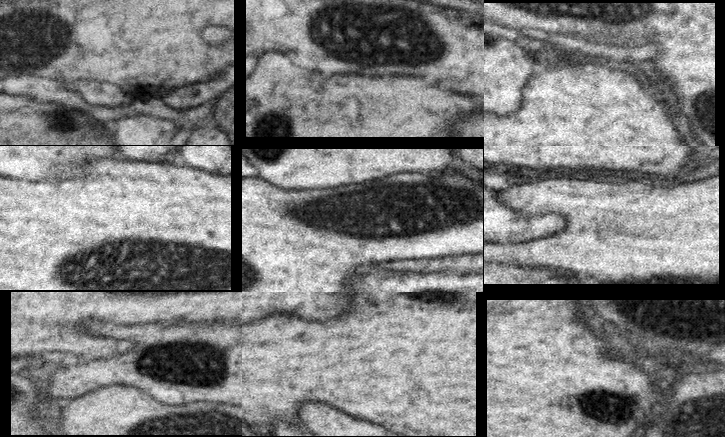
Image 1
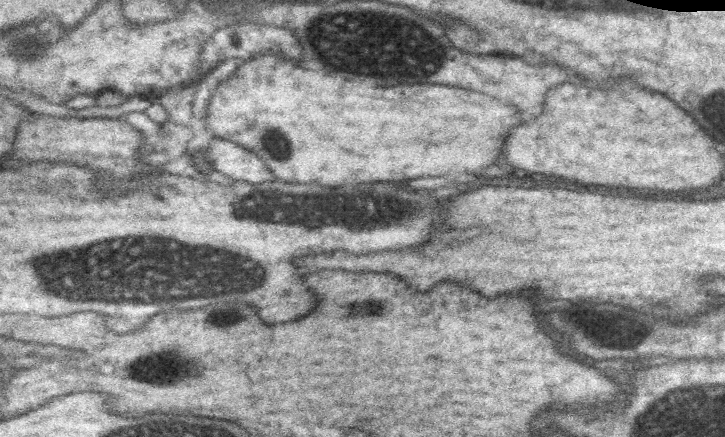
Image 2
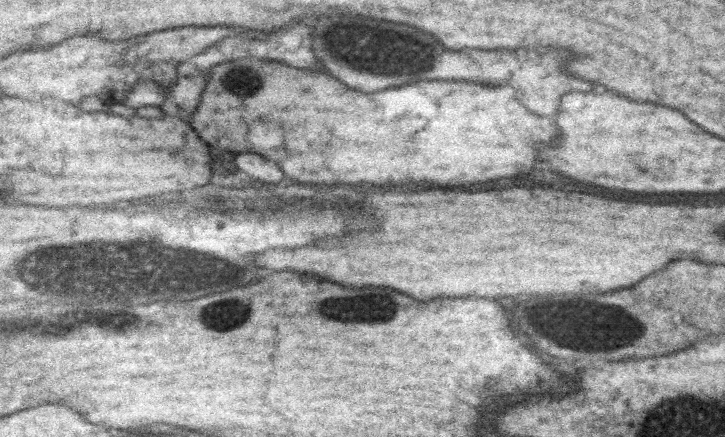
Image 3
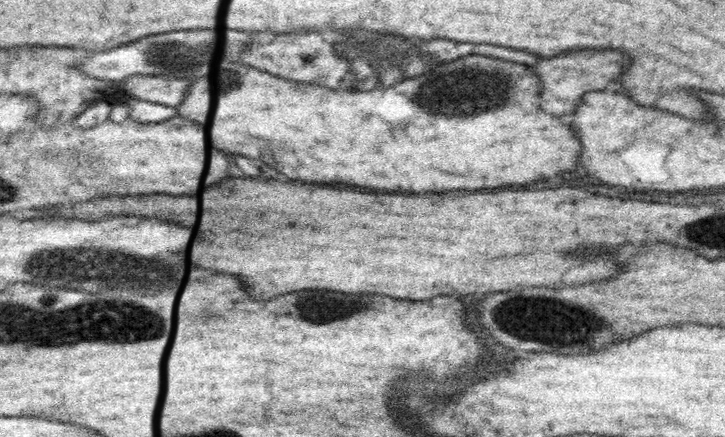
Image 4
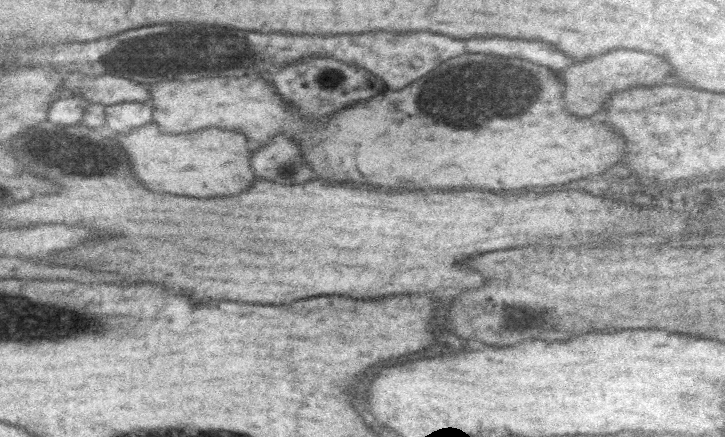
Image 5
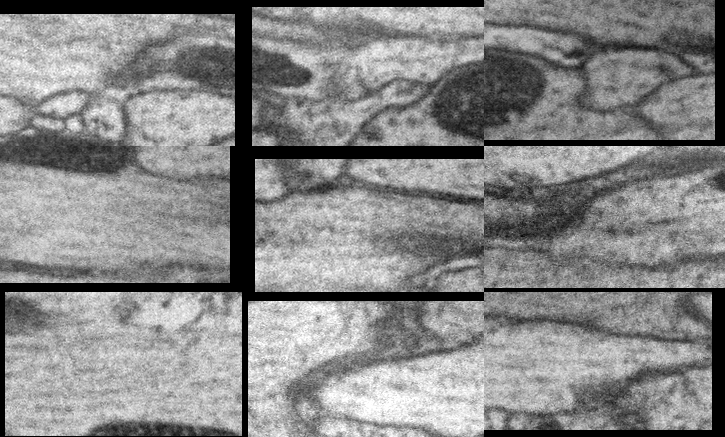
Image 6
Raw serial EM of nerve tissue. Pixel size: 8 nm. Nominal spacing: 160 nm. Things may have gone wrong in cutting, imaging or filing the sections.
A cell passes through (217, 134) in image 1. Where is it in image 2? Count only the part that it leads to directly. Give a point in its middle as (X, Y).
(229, 158)

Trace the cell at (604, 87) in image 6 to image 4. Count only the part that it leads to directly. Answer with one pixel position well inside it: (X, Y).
(565, 80)

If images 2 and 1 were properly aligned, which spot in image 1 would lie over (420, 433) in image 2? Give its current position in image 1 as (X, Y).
(412, 431)

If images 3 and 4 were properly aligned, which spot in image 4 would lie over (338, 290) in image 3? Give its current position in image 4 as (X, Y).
(331, 289)

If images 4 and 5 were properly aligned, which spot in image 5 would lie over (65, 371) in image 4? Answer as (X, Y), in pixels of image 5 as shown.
(55, 370)

